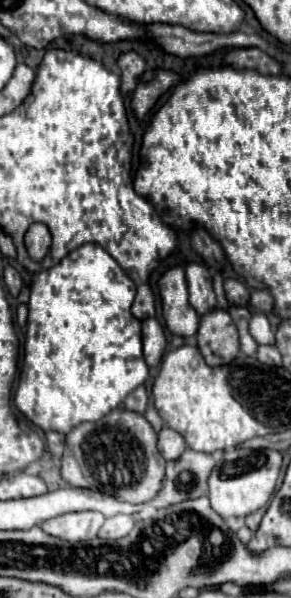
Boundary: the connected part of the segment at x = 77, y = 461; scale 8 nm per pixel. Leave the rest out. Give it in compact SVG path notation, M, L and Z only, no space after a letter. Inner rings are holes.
M121 407L95 423L77 425L67 435L65 453L61 457L61 477L71 487L99 489L121 501L151 501L165 477L165 459L157 449L157 433L143 415Z

